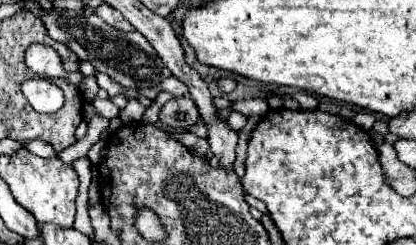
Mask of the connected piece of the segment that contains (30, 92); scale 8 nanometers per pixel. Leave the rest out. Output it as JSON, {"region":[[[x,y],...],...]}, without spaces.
{"region":[[[30,79],[22,83],[21,90],[32,107],[43,114],[54,113],[64,105],[64,94],[45,79]]]}

